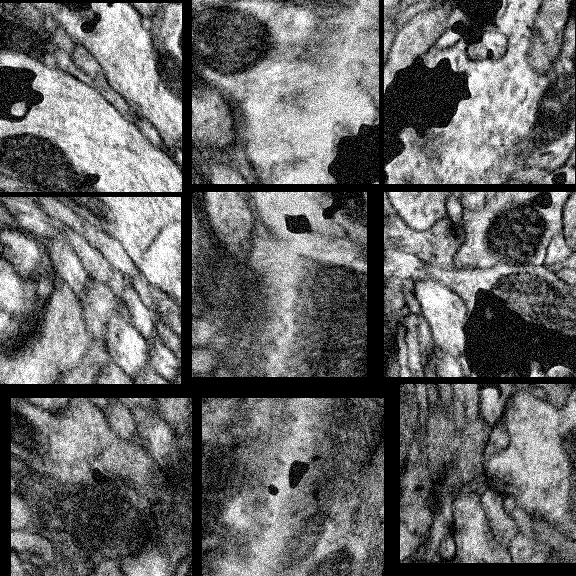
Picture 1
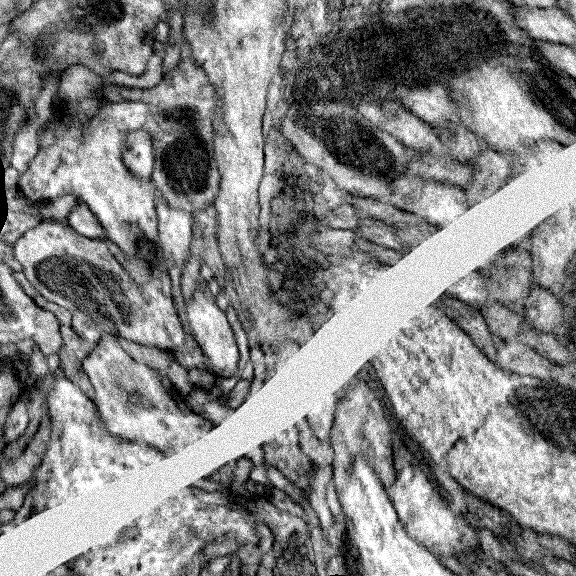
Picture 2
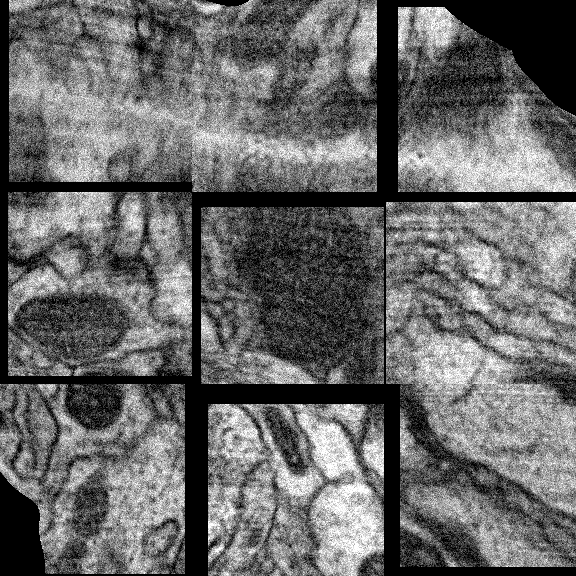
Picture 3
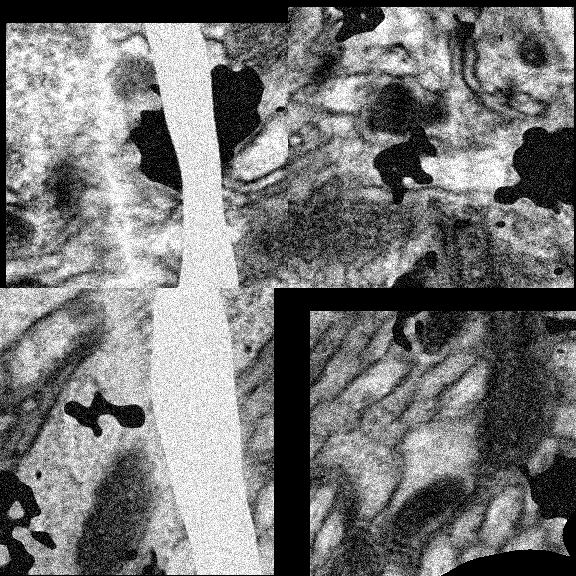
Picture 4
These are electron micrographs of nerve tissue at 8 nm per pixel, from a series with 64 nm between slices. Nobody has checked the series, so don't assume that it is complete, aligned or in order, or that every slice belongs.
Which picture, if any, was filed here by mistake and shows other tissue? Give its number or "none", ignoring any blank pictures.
none

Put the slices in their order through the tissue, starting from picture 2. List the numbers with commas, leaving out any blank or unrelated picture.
2, 4, 3, 1

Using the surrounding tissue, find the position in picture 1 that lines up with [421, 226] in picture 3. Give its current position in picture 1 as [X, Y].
[208, 425]

